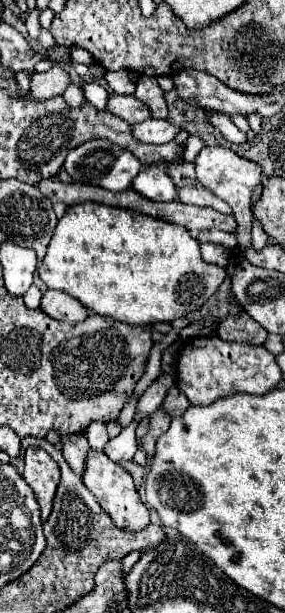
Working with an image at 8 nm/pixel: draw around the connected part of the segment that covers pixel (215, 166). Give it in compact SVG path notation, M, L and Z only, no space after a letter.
M204 147L198 157L196 157L196 177L198 181L208 189L212 191L214 195L218 195L220 199L224 199L232 211L234 211L234 217L238 221L238 243L246 249L246 247L252 247L252 241L250 241L250 229L252 229L252 211L250 211L250 203L252 203L252 191L262 183L262 167L256 163L256 161L250 161L250 159L244 159L240 157L238 153L234 153L232 149L226 149L226 147Z

